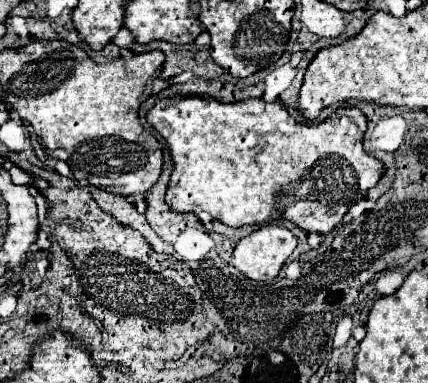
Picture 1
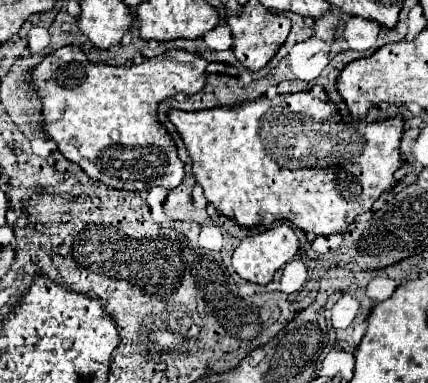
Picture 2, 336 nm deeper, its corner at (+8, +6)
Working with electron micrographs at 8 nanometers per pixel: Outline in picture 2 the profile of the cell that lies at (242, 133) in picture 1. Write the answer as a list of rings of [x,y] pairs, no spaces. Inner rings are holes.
[[[308,91],[276,95],[276,99],[262,95],[236,107],[216,107],[208,111],[188,113],[170,109],[168,119],[188,149],[192,173],[208,203],[242,227],[270,225],[278,219],[288,219],[306,233],[324,237],[344,233],[356,215],[370,211],[380,193],[394,185],[392,175],[404,163],[398,153],[398,141],[404,131],[400,115],[374,123],[342,121],[330,101],[310,97]]]

